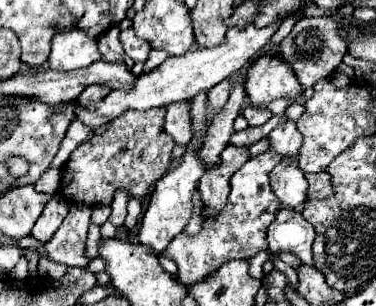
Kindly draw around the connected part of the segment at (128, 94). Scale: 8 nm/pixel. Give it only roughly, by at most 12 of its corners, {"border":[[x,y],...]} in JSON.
{"border":[[280,22],[228,30],[220,46],[170,56],[112,90],[86,126],[210,90],[258,56]]}

